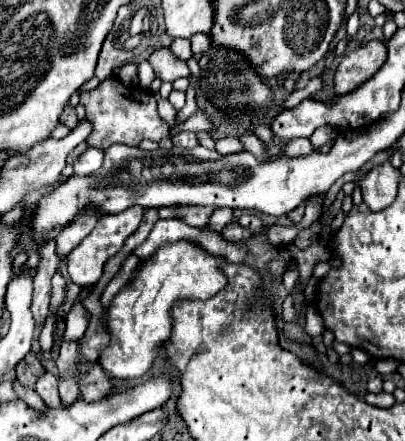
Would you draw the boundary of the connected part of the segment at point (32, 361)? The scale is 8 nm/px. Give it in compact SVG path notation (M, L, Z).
M27 354L19 364L17 364L17 380L23 386L33 388L37 378L45 372L45 364L43 358L37 358L35 354Z

